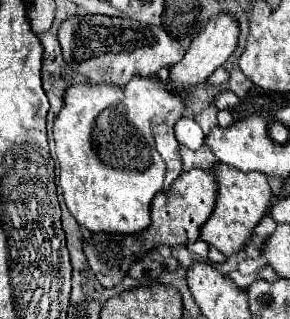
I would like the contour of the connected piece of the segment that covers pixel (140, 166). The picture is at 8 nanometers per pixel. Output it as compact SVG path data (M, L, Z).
M218 16L192 40L168 80L134 76L122 90L110 84L74 84L54 122L60 188L70 214L92 232L136 234L150 226L150 202L182 174L174 124L184 116L184 92L208 80L226 62L238 40L238 22Z

